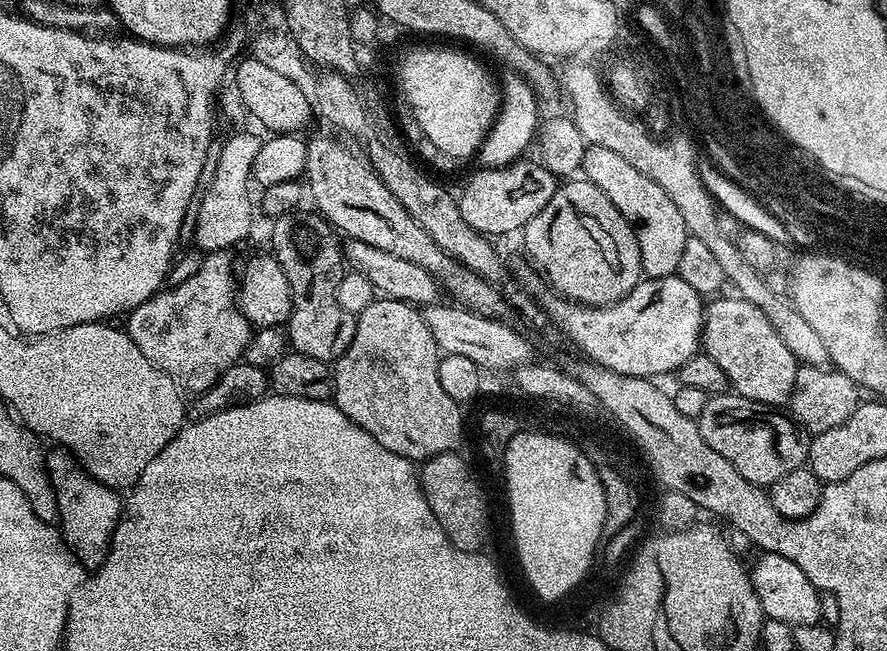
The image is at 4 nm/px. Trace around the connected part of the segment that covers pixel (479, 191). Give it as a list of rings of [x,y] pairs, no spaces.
[[[516,159],[501,168],[481,167],[458,192],[462,218],[466,218],[469,226],[483,236],[497,238],[507,232],[519,233],[528,225],[530,218],[534,218],[534,214],[538,214],[538,210],[542,210],[550,198],[554,198],[558,187],[557,177],[543,163],[526,159]]]

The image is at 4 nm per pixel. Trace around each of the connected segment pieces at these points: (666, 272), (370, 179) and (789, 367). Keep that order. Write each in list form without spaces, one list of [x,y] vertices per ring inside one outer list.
[[[588,144],[582,154],[580,172],[583,179],[598,186],[598,190],[602,190],[602,194],[614,202],[618,214],[622,214],[622,218],[632,225],[640,251],[641,273],[650,280],[677,275],[678,261],[682,259],[682,249],[686,247],[689,234],[686,222],[682,222],[682,213],[666,195],[666,190],[662,190],[658,182],[646,178],[646,174],[641,174],[635,166],[626,162],[626,158],[607,146]]]
[[[320,132],[317,136],[307,137],[304,176],[307,195],[309,197],[312,195],[312,200],[316,203],[313,204],[315,211],[319,212],[336,229],[337,233],[353,240],[361,240],[370,246],[378,246],[378,250],[386,250],[390,254],[395,254],[397,258],[406,258],[406,262],[414,262],[414,266],[422,266],[422,270],[430,273],[445,293],[449,292],[453,296],[449,297],[459,307],[468,308],[479,316],[507,317],[510,305],[503,291],[444,252],[442,246],[438,246],[438,242],[434,242],[434,238],[430,238],[430,234],[426,234],[426,230],[422,230],[422,226],[418,226],[418,222],[414,222],[414,218],[406,214],[406,206],[402,206],[402,202],[398,202],[398,198],[394,198],[390,190],[386,190],[386,182],[382,182],[382,178],[370,167],[367,159],[363,155],[355,156],[346,145],[335,140],[335,138],[338,139],[335,135],[332,136]]]
[[[735,294],[723,296],[707,301],[702,329],[702,351],[714,358],[714,362],[718,362],[735,395],[750,398],[759,404],[787,405],[792,397],[798,367],[794,354],[790,354],[786,342],[782,342],[782,334],[778,334],[770,318],[766,318],[766,314],[758,310],[758,306]]]

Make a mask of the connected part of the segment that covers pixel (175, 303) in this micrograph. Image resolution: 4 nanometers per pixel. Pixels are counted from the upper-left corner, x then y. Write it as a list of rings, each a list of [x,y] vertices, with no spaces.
[[[227,251],[207,253],[204,265],[193,276],[186,277],[169,292],[157,292],[126,316],[126,331],[138,350],[144,349],[155,363],[202,392],[243,357],[254,331],[236,303],[238,276],[235,271],[232,273],[228,256],[231,255]]]

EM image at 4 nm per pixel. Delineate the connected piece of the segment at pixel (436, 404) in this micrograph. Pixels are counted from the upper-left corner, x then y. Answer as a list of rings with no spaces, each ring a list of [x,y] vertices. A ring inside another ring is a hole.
[[[377,298],[356,317],[356,329],[350,346],[346,346],[343,354],[334,361],[334,367],[332,368],[332,396],[334,397],[335,406],[338,410],[342,410],[342,414],[346,414],[346,418],[350,418],[350,422],[362,426],[362,430],[366,430],[366,434],[370,434],[375,440],[382,442],[382,446],[386,446],[386,450],[390,450],[407,460],[423,462],[434,458],[438,454],[455,452],[461,447],[459,444],[464,440],[464,416],[460,413],[463,412],[461,405],[457,404],[454,398],[450,398],[450,394],[446,394],[446,390],[442,390],[442,382],[438,382],[438,366],[440,365],[441,355],[440,347],[434,342],[434,334],[430,334],[430,326],[426,326],[424,313],[417,305],[407,304],[401,300]]]

